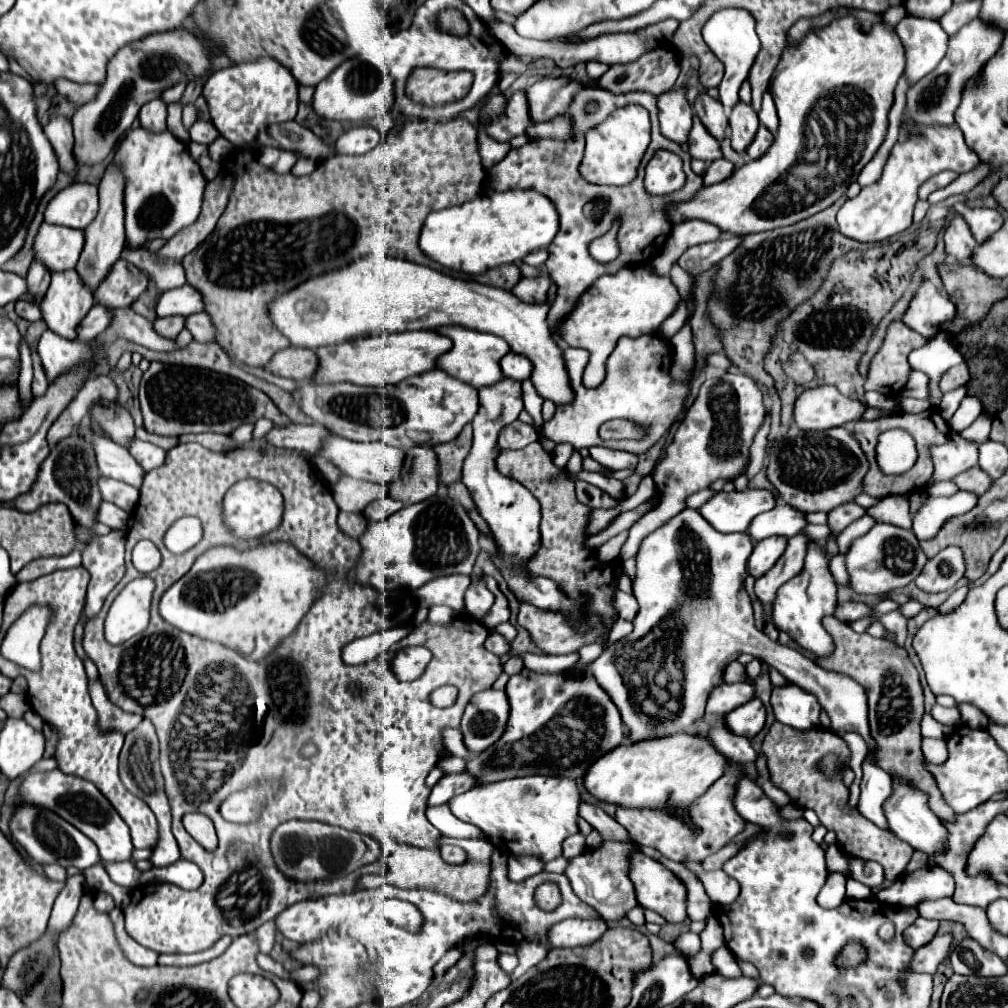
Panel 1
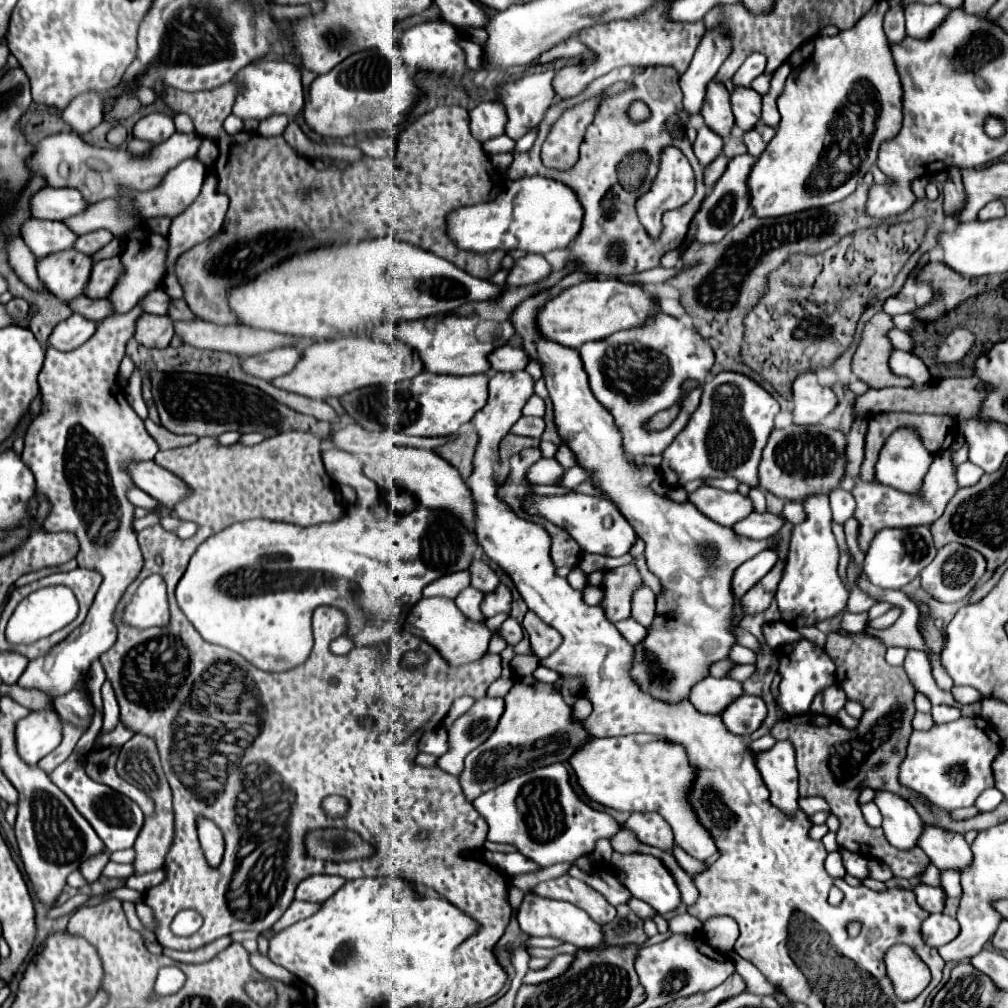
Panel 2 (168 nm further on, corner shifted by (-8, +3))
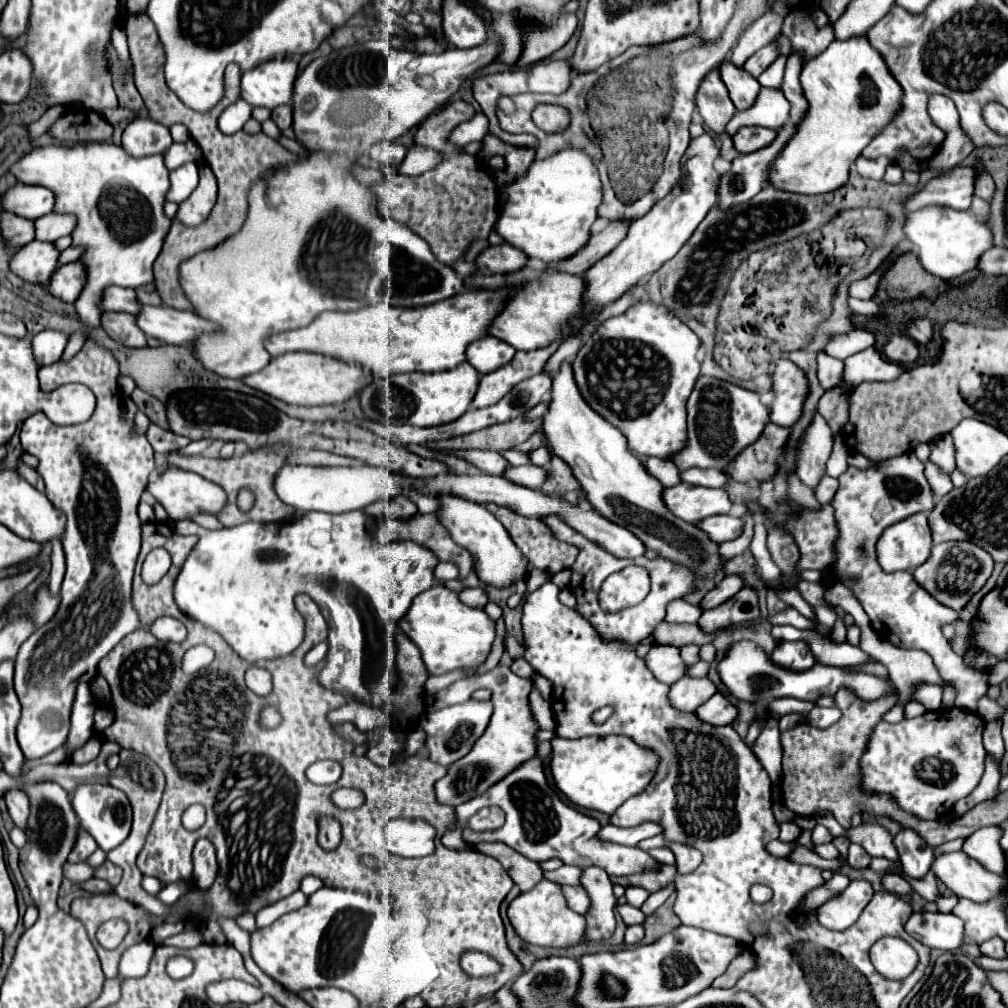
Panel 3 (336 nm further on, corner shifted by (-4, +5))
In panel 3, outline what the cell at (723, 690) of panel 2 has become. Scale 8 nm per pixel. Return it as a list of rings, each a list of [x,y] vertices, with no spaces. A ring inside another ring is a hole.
[[[682,677],[670,687],[668,703],[672,703],[672,707],[676,707],[678,711],[696,711],[696,707],[708,701],[716,691],[716,685],[706,677]]]

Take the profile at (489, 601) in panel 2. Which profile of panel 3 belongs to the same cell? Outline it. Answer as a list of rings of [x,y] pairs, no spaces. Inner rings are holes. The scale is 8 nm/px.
[[[462,589],[458,593],[458,597],[468,607],[480,607],[482,609],[488,603],[488,597],[486,597],[486,593],[482,589]]]

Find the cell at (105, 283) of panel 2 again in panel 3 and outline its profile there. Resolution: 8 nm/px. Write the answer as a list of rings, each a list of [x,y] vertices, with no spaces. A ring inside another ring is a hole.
[[[74,261],[74,263],[60,265],[56,269],[56,275],[52,275],[50,283],[46,285],[46,289],[50,291],[50,295],[58,297],[60,301],[74,303],[84,283],[86,283],[86,269],[80,261]]]

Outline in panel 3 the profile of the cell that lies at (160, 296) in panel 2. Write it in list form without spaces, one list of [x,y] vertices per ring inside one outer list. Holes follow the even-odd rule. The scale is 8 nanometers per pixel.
[[[108,287],[108,291],[104,291],[104,299],[100,299],[100,307],[104,307],[104,311],[124,311],[136,315],[140,303],[136,299],[134,289]]]

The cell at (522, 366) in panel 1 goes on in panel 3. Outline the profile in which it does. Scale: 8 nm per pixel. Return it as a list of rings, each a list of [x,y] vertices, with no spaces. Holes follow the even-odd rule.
[[[482,337],[476,339],[466,347],[466,361],[478,371],[478,373],[490,373],[508,363],[514,357],[514,347],[496,339],[496,337]]]

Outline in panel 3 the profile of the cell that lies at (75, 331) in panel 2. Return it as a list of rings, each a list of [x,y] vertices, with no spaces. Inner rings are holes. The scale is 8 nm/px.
[[[42,331],[38,335],[32,337],[32,353],[36,359],[36,365],[48,365],[48,363],[56,363],[62,357],[62,351],[68,343],[68,335],[60,333],[60,331]]]

